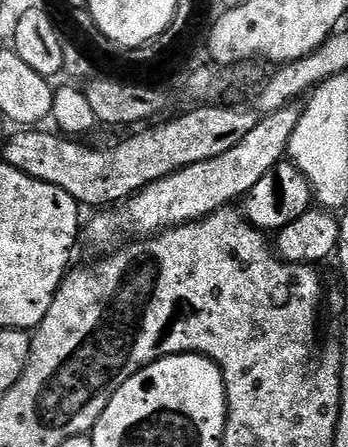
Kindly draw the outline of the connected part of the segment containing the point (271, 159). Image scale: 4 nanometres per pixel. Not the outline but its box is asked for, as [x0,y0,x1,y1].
[85,105,300,253]

